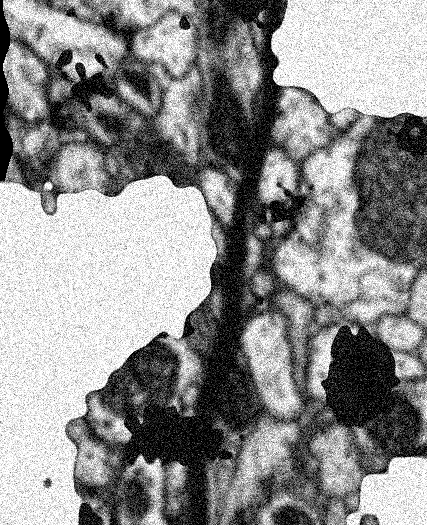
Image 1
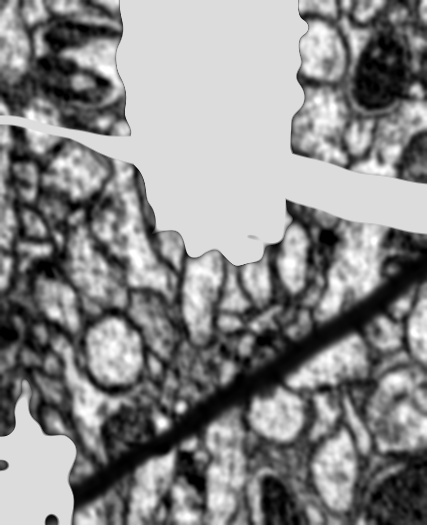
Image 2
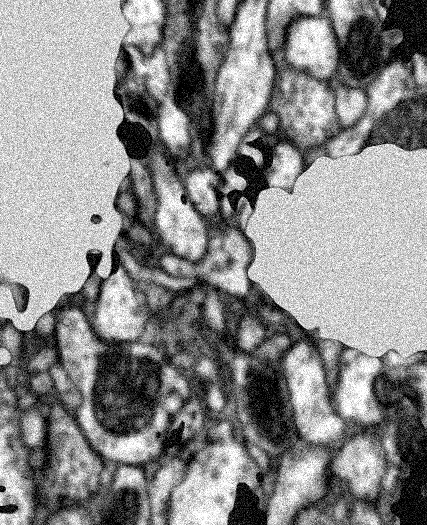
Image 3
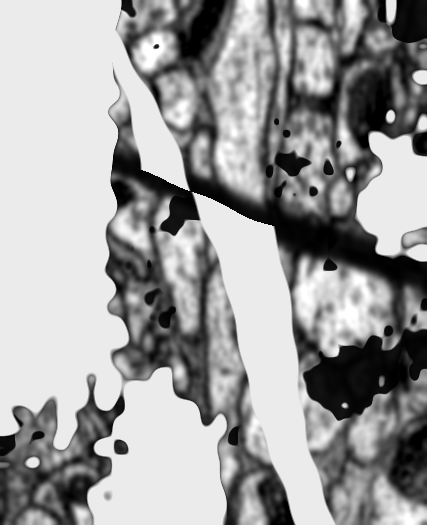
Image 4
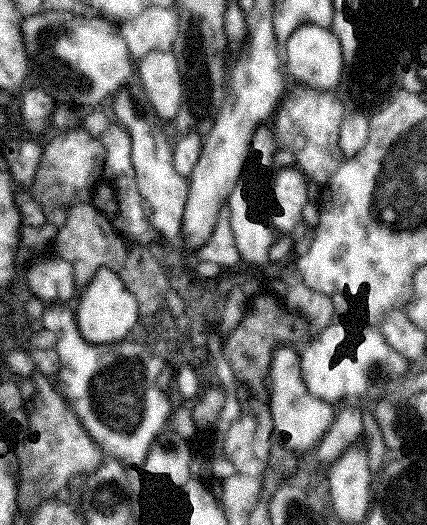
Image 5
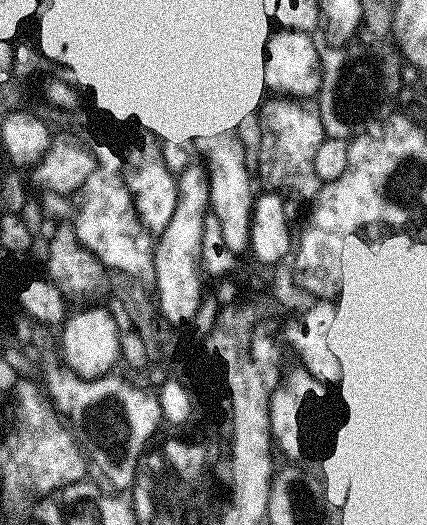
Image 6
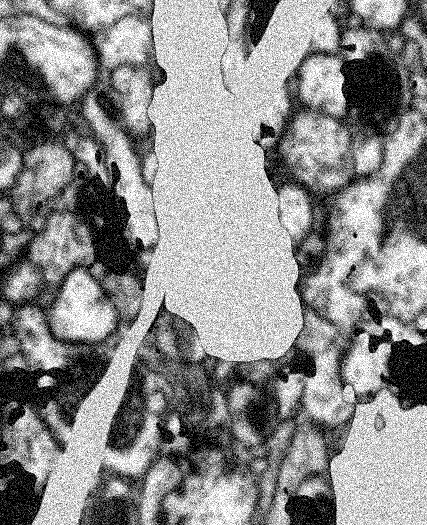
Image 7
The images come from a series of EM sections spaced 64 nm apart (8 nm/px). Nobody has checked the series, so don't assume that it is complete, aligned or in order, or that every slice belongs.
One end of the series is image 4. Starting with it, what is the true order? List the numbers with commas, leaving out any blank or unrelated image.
4, 6, 2, 5, 7, 3, 1

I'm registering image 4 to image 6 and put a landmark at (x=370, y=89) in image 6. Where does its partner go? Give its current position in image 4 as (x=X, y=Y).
(x=379, y=102)

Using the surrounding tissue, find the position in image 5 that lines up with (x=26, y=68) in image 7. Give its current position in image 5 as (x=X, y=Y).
(x=52, y=60)

